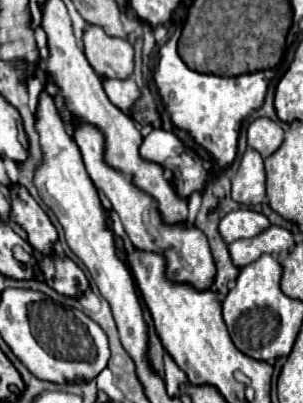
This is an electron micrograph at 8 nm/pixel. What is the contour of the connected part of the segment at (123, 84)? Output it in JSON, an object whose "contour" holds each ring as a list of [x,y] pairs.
{"contour":[[[104,79],[104,91],[108,99],[124,113],[130,113],[134,109],[134,103],[140,99],[140,89],[132,79]]]}

